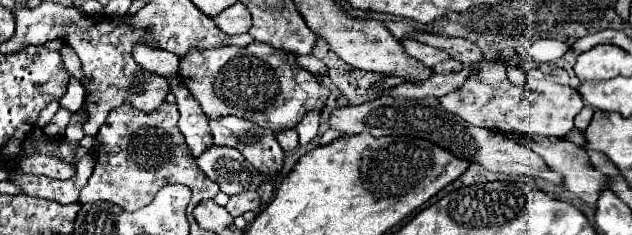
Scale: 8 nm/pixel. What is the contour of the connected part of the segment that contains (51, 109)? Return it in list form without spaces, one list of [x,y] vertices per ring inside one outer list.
[[[53,101],[53,103],[49,103],[43,111],[41,111],[41,115],[39,115],[39,119],[37,119],[37,125],[43,129],[49,121],[51,121],[51,117],[57,113],[57,109],[59,109],[59,103],[57,101]]]

